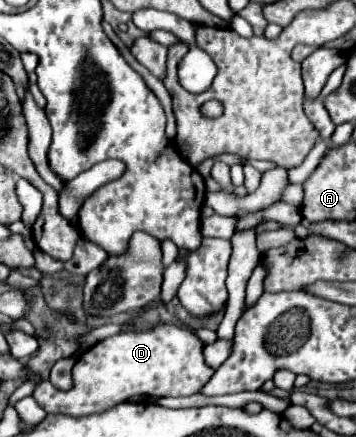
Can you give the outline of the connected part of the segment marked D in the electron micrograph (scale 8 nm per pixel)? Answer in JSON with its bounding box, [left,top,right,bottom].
[33,325,213,417]

